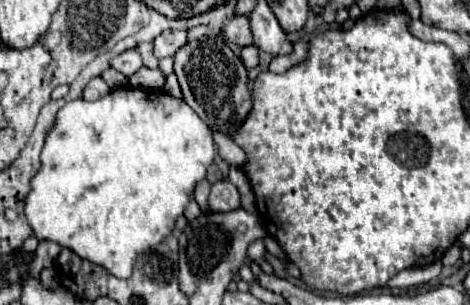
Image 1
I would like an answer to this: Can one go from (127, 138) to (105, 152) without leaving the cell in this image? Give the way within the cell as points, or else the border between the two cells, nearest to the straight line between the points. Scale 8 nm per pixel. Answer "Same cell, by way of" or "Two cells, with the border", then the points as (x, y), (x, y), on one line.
Same cell, by way of (116, 148)

